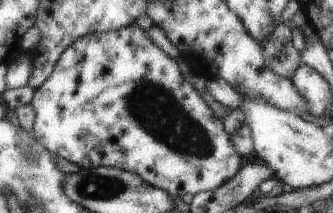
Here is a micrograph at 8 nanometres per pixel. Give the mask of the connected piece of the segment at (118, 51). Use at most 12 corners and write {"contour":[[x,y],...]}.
{"contour":[[137,26],[88,34],[30,103],[34,138],[171,196],[247,162]]}

